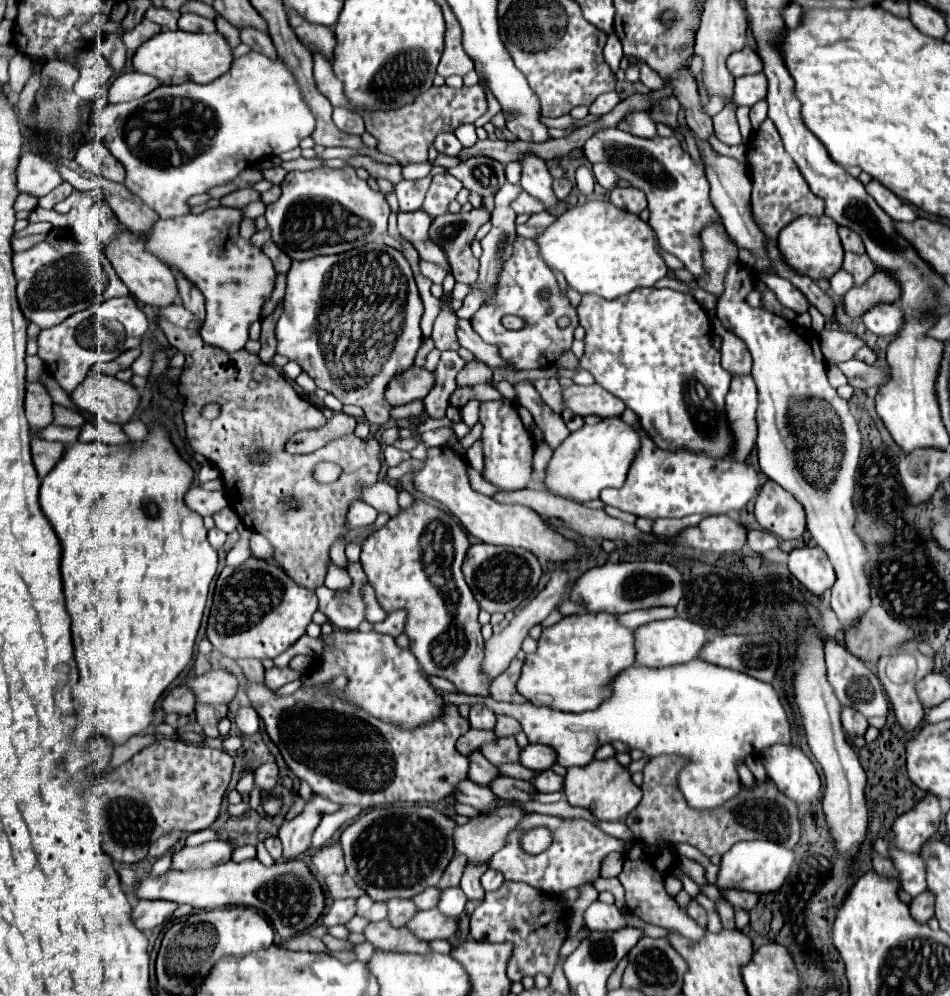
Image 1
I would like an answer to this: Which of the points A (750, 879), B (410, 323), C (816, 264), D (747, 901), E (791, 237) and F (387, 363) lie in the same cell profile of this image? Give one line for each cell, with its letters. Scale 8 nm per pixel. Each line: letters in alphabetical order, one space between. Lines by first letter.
A
B F
C E
D

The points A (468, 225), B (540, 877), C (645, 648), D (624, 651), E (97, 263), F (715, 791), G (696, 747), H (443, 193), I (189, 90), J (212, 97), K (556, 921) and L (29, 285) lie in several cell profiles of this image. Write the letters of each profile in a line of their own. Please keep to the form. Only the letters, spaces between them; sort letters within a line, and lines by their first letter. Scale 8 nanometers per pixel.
A
B
C
D
E L
F G
H
I J
K

